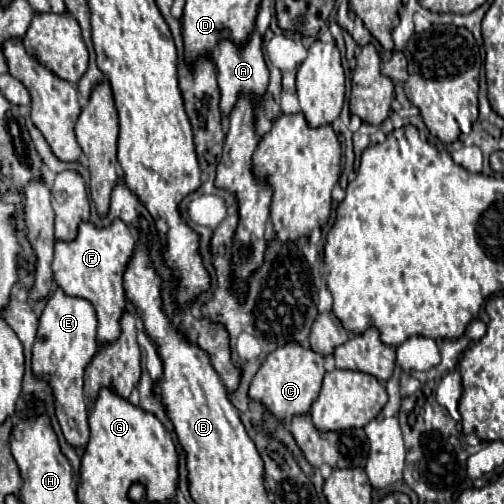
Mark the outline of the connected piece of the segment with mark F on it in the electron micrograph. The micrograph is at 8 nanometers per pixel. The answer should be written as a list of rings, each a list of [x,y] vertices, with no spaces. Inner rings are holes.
[[[116,219],[108,227],[96,227],[90,221],[82,221],[78,225],[78,235],[72,241],[56,241],[54,245],[54,281],[64,289],[66,295],[88,299],[98,315],[98,343],[112,343],[120,335],[120,317],[126,309],[132,309],[126,301],[122,275],[134,253],[136,237],[132,229]]]

